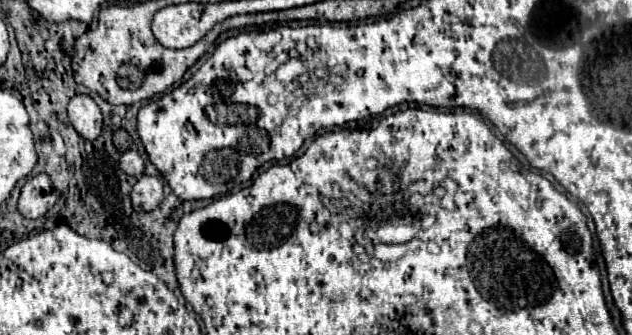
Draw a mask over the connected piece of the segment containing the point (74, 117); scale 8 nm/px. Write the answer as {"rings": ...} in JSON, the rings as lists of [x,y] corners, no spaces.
{"rings":[[[73,96],[69,102],[69,120],[85,138],[95,140],[103,128],[103,114],[91,96]]]}

